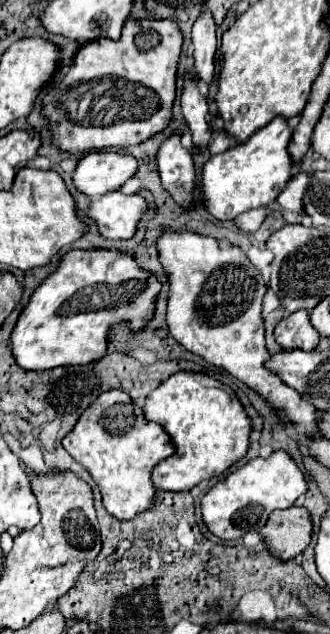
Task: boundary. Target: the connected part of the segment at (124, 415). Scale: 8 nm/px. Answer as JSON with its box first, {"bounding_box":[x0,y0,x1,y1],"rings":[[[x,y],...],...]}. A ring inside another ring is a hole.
{"bounding_box":[62,389,174,521],"rings":[[[118,389],[100,393],[100,397],[92,401],[80,415],[80,421],[76,421],[72,431],[62,439],[62,447],[92,475],[102,493],[106,511],[122,521],[152,507],[156,489],[150,473],[156,463],[174,453],[170,435],[158,423],[146,421],[144,411]]]}

